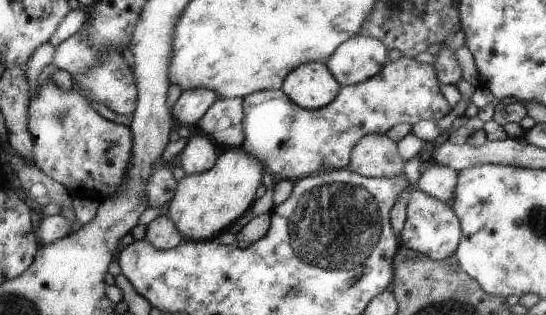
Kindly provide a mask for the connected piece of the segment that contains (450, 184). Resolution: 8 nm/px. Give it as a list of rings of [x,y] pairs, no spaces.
[[[434,162],[422,172],[419,178],[419,189],[434,198],[451,203],[457,183],[457,171]]]

